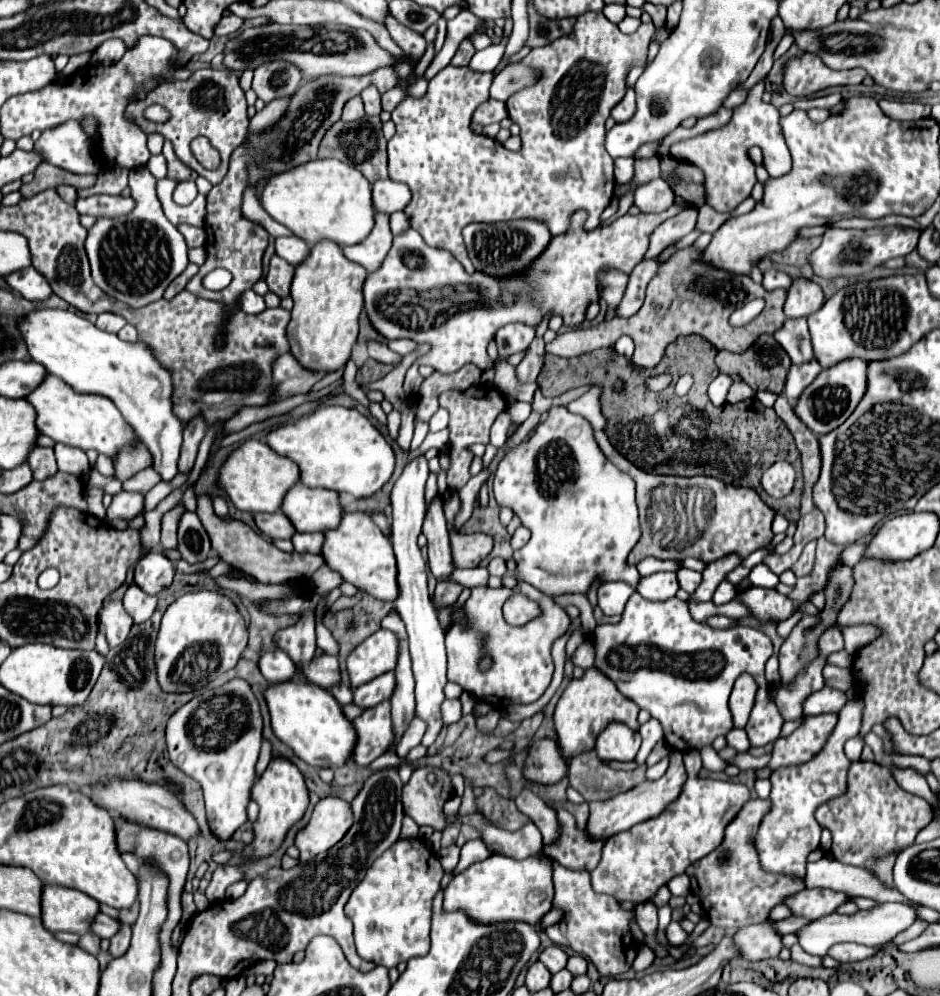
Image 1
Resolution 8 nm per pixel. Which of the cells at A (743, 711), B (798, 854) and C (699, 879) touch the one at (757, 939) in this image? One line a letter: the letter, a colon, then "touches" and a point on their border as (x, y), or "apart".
A: apart
B: apart
C: touches (751, 924)

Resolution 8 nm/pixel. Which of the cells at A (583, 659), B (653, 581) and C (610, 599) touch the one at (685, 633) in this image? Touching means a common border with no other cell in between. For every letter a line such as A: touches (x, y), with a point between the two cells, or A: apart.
A: touches (593, 649)
B: touches (650, 599)
C: touches (627, 602)

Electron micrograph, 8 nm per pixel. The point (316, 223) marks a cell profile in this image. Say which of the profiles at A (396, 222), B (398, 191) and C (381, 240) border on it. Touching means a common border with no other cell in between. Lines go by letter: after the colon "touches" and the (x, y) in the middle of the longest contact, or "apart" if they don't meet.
A: apart
B: touches (371, 197)
C: touches (366, 235)

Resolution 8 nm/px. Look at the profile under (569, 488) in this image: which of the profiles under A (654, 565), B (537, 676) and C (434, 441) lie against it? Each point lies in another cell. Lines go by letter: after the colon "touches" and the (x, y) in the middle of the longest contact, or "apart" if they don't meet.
A: touches (637, 571)
B: touches (537, 588)
C: apart

